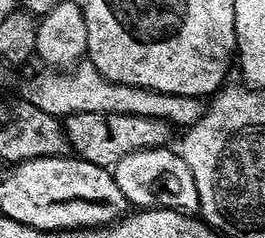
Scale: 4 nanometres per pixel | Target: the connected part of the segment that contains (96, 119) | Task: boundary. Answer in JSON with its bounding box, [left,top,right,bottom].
[63,113,174,169]

